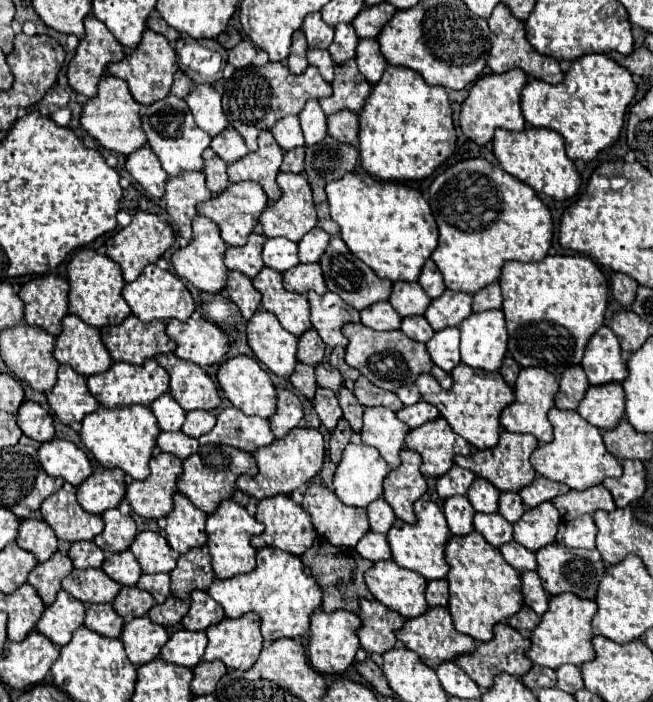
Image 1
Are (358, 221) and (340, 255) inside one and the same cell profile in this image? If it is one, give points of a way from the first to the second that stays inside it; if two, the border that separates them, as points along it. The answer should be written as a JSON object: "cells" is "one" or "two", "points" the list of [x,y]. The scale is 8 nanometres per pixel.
{"cells":"two","points":[[339,235],[357,259],[360,259],[365,265],[373,269],[379,277],[389,279],[392,282]]}

